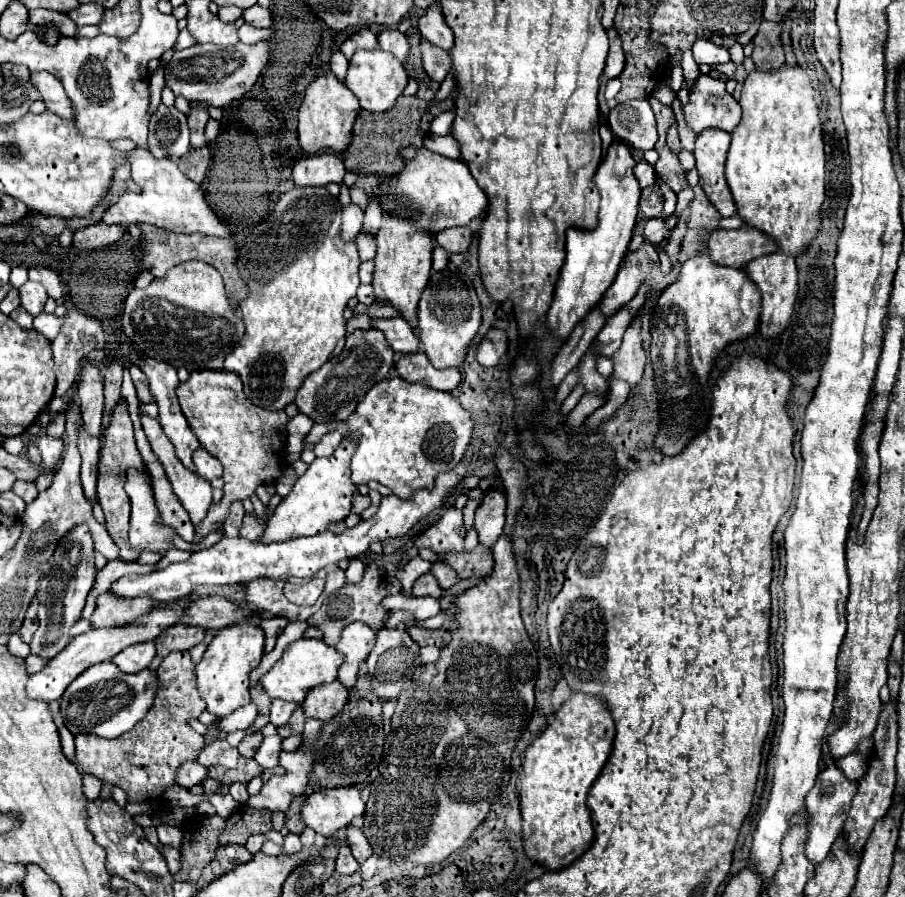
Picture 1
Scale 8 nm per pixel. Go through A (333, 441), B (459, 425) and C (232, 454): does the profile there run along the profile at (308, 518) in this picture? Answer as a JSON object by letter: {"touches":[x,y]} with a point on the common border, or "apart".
{"A":{"touches":[334,451]},"B":{"touches":[351,458]},"C":"apart"}

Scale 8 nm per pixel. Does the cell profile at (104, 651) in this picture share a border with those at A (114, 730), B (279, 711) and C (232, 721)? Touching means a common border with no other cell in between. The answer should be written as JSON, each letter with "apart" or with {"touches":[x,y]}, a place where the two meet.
{"A":{"touches":[81,673]},"B":"apart","C":"apart"}

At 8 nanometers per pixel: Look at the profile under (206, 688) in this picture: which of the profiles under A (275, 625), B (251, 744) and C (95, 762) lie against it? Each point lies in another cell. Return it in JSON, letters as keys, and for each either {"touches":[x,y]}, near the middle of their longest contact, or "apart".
{"A":{"touches":[263,633]},"B":"apart","C":{"touches":[198,688]}}

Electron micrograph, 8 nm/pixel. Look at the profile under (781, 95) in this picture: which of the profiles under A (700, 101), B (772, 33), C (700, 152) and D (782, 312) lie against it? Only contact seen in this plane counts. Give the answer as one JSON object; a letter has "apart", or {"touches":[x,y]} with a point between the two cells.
{"A":{"touches":[740,117]},"B":{"touches":[771,70]},"C":{"touches":[725,175]},"D":{"touches":[787,253]}}

